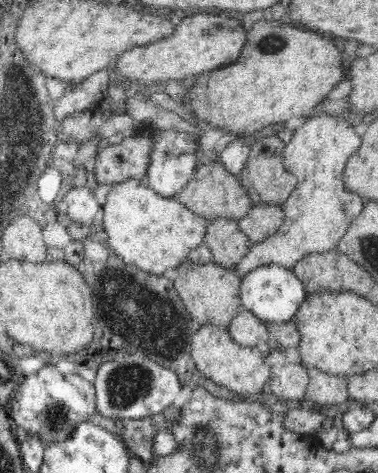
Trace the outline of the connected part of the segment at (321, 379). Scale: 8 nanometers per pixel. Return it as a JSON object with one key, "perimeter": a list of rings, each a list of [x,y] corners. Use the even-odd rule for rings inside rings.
{"perimeter":[[[307,367],[310,376],[308,393],[317,406],[339,407],[349,396],[347,376],[328,373],[321,367]]]}

